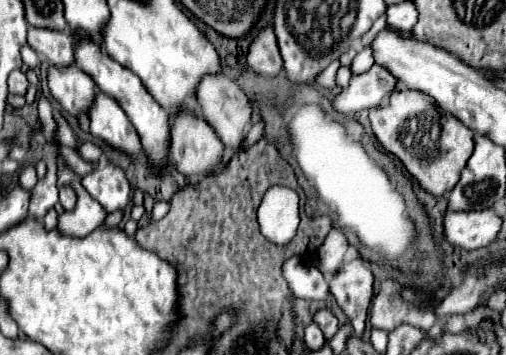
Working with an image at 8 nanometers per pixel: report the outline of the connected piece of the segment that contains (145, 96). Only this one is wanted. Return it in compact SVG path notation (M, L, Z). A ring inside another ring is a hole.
M77 31L71 37L75 41L75 65L83 73L87 73L103 93L107 93L109 97L119 101L119 105L127 113L129 121L137 129L141 143L143 143L143 151L147 153L149 161L153 163L155 169L161 169L163 159L169 155L169 147L167 147L167 143L169 143L169 115L167 115L167 111L163 111L159 107L159 103L155 103L155 99L149 95L149 91L139 81L139 77L133 75L129 69L121 67L119 63L115 63L109 55L105 55L101 51L101 47L91 39L89 33Z

